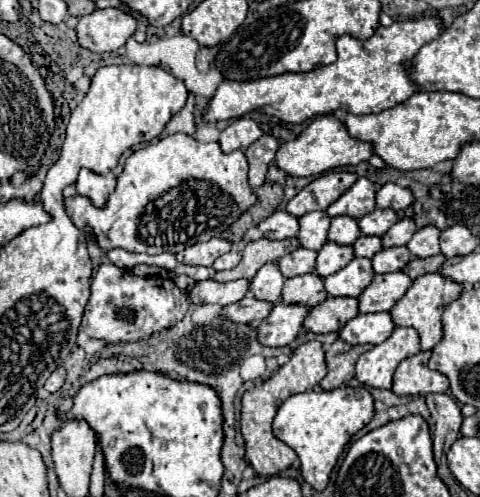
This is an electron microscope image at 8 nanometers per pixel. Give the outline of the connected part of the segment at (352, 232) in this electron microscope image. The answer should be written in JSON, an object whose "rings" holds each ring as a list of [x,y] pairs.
{"rings":[[[340,215],[340,217],[334,217],[334,219],[332,219],[330,231],[328,231],[328,239],[330,239],[330,241],[350,245],[350,243],[354,243],[360,235],[362,235],[362,233],[360,233],[358,221],[356,221],[354,217]]]}

